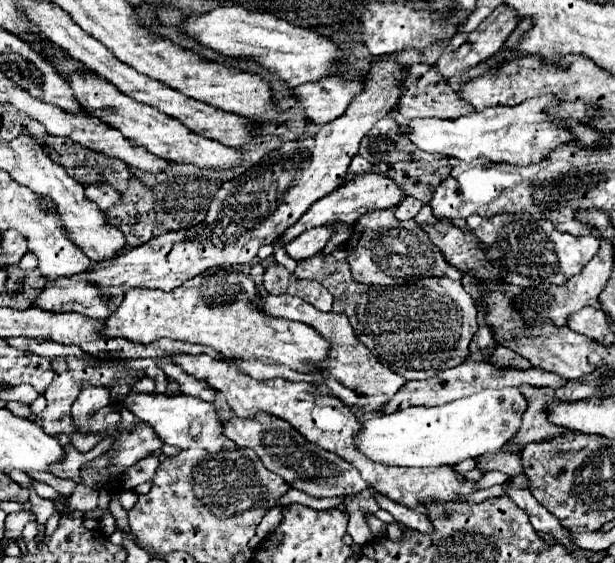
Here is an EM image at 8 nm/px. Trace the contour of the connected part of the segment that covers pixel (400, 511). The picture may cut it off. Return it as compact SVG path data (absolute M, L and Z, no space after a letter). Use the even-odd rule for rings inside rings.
M378 494L378 504L380 504L380 508L388 510L404 526L408 526L412 530L418 530L418 532L424 532L424 534L434 532L434 526L430 524L430 518L428 516L418 514L418 512L406 508L404 504L398 504L398 502L394 502L394 500L386 498L386 496L380 496L380 494Z

